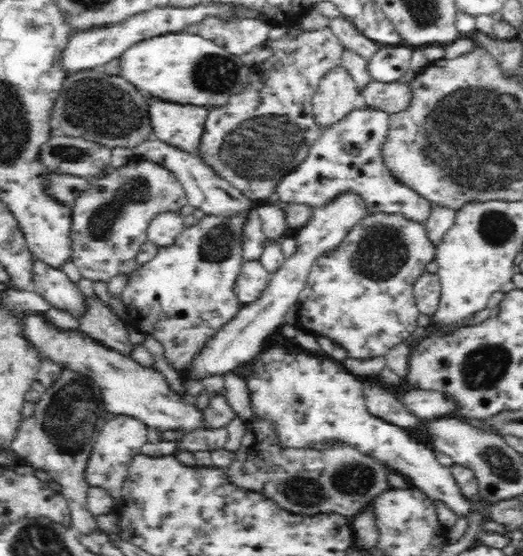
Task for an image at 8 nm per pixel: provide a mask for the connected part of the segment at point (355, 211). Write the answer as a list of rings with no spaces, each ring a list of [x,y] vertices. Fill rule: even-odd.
[[[354,193],[343,194],[328,205],[313,209],[310,220],[304,228],[297,230],[296,252],[285,258],[285,261],[272,273],[268,286],[263,290],[258,300],[244,304],[231,321],[228,321],[215,336],[207,342],[204,350],[196,356],[194,365],[187,371],[184,378],[204,378],[206,375],[223,374],[233,371],[238,366],[251,362],[270,344],[270,334],[284,325],[284,316],[298,305],[300,291],[306,286],[312,266],[326,252],[334,250],[342,244],[351,228],[358,225],[360,220],[368,215],[360,197]]]

